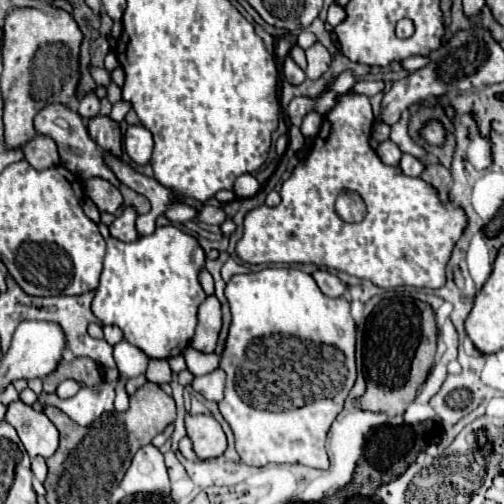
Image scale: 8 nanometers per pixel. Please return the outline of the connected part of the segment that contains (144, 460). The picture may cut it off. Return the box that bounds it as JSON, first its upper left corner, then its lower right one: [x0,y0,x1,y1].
[120,445,170,495]

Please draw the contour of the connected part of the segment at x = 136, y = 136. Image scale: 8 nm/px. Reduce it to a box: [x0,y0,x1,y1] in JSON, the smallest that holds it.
[124,125,154,165]

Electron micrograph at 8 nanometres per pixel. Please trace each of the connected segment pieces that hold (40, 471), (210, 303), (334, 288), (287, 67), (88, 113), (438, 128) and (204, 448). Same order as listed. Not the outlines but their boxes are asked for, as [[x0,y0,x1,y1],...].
[[32,457,46,481],[192,295,222,351],[312,269,348,297],[282,57,306,85],[78,91,100,119],[424,123,444,145],[186,415,228,459]]

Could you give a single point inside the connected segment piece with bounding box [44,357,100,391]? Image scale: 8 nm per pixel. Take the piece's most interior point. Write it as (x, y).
(85, 370)

